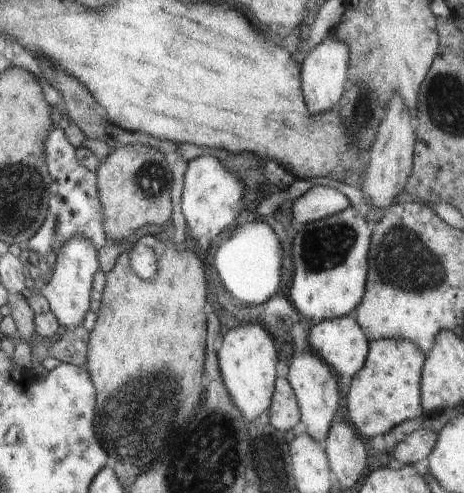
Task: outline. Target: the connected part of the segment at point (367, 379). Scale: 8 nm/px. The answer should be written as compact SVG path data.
M377 339L369 342L364 367L352 378L348 392L348 414L360 437L372 439L403 421L424 416L419 385L425 358L409 341Z

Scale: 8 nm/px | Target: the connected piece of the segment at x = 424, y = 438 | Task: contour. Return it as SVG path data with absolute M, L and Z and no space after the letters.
M420 428L406 436L392 452L394 459L412 465L427 458L434 449L437 442L437 435L430 428Z

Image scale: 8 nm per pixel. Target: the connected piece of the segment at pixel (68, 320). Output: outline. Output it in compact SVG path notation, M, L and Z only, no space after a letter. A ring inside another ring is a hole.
M83 235L70 238L55 252L56 266L46 278L47 285L39 290L58 323L65 328L79 326L90 311L94 278L100 272L97 251Z

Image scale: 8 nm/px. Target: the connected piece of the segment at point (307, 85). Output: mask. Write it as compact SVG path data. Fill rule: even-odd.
M334 36L327 37L316 47L308 51L308 56L302 63L301 70L301 88L304 92L306 106L312 110L310 114L320 114L320 112L330 112L342 92L346 88L346 68L348 68L349 48L345 43L338 41Z

